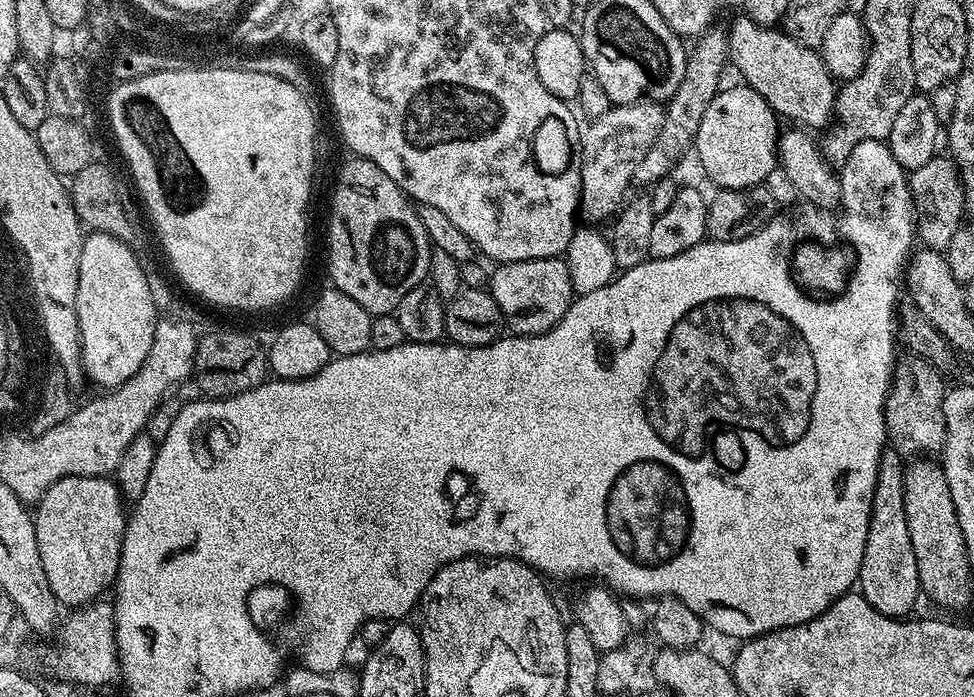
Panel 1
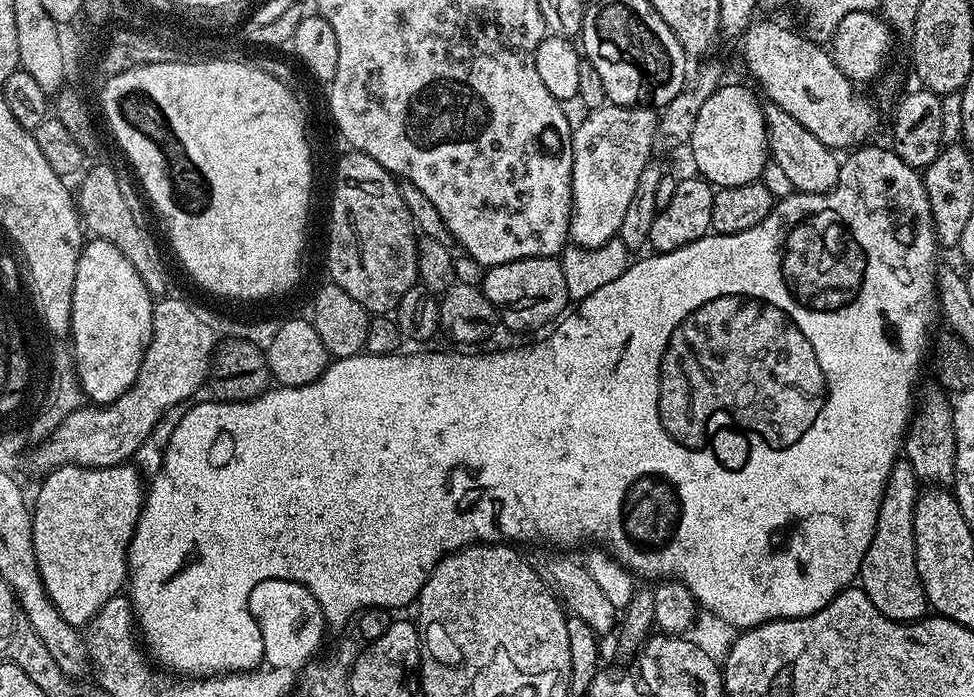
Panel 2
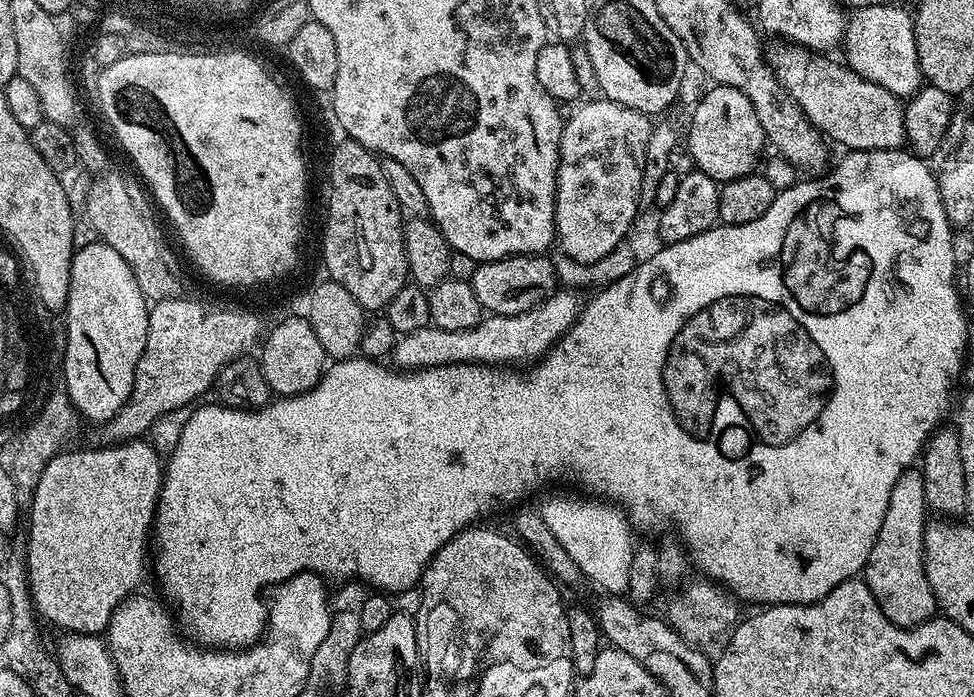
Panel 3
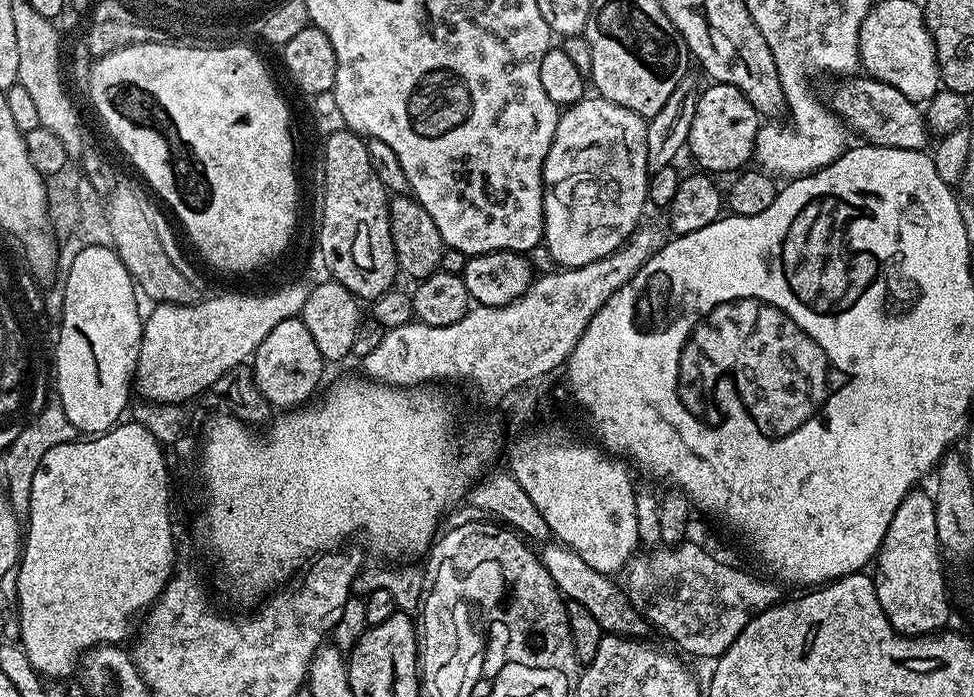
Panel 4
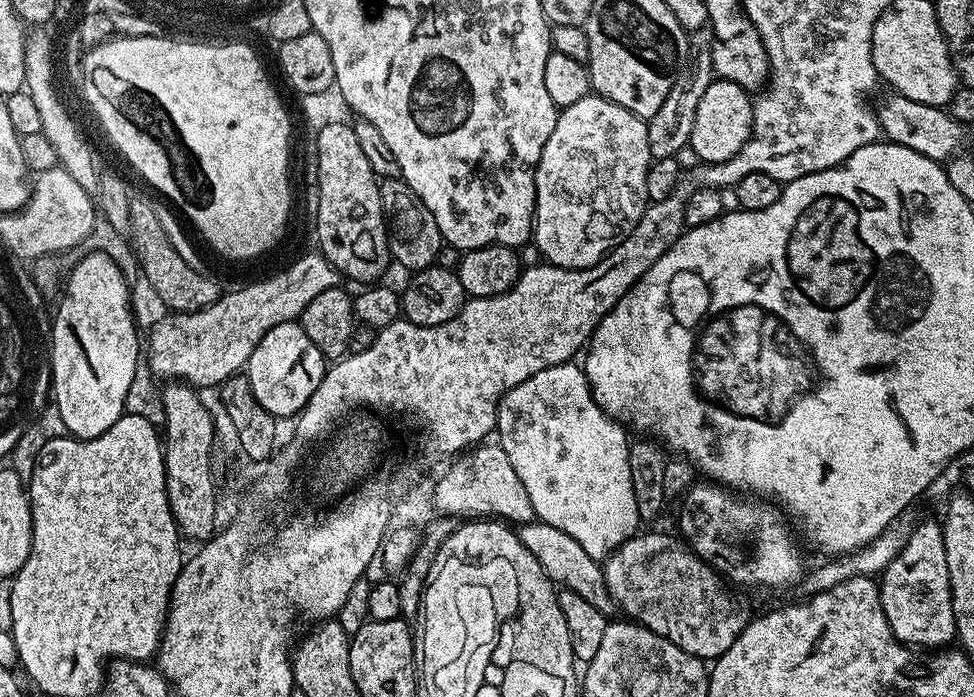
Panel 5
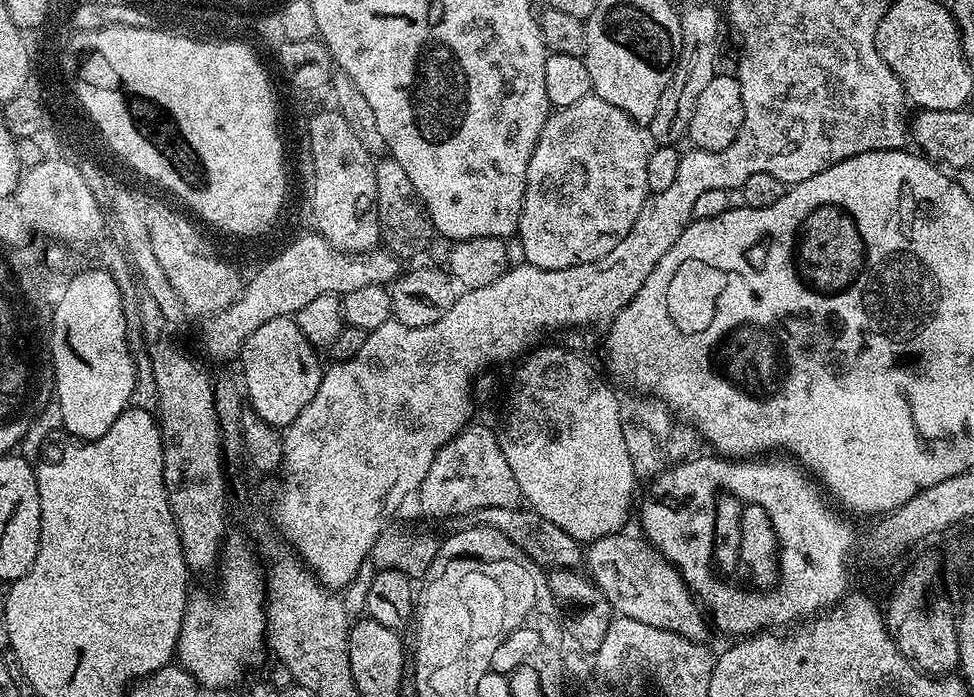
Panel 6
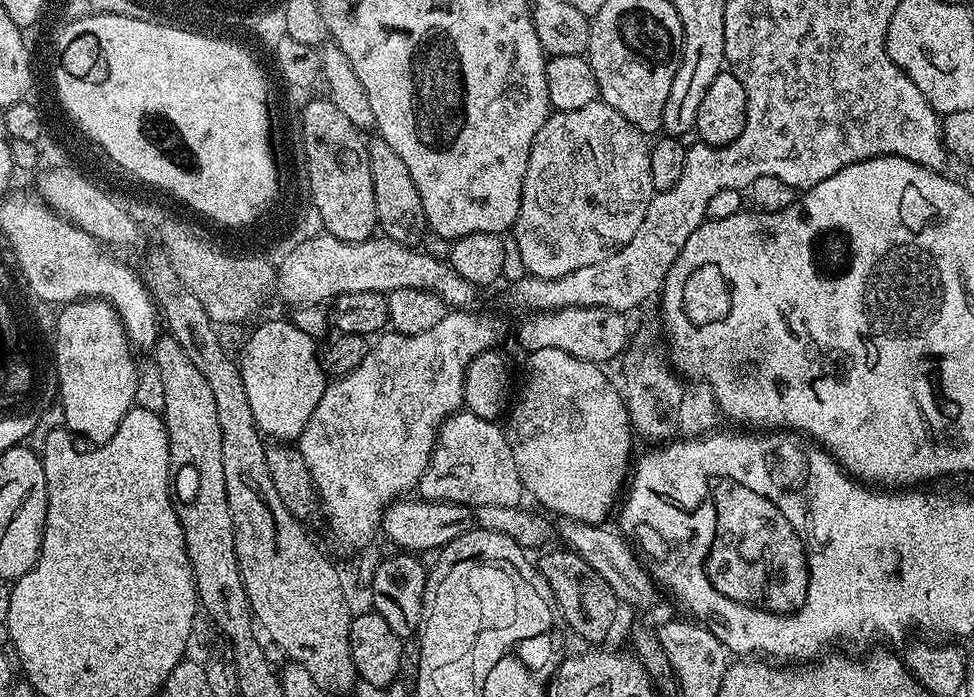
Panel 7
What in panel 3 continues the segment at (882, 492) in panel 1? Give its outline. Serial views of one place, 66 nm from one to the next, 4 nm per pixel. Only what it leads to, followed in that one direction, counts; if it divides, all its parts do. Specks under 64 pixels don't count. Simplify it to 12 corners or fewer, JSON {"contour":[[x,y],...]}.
{"contour":[[923,471],[894,482],[862,573],[900,628],[938,612]]}

